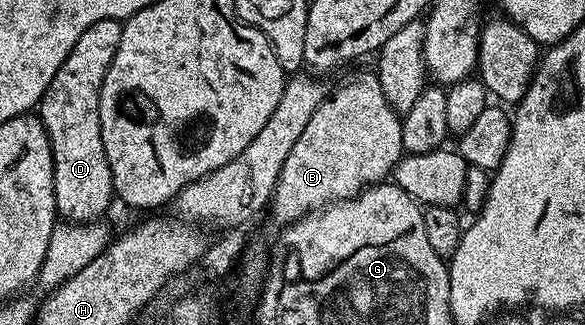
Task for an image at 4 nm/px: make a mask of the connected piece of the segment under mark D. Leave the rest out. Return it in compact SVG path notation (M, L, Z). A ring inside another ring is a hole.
M96 20L92 28L72 44L72 52L60 64L56 76L52 76L52 84L44 92L41 102L36 107L37 117L48 132L48 140L52 148L52 164L54 165L54 195L59 215L70 224L90 224L115 201L112 174L108 168L108 158L104 156L104 140L100 136L100 88L104 84L104 76L112 64L112 56L116 56L116 48L120 48L122 22L112 20Z

